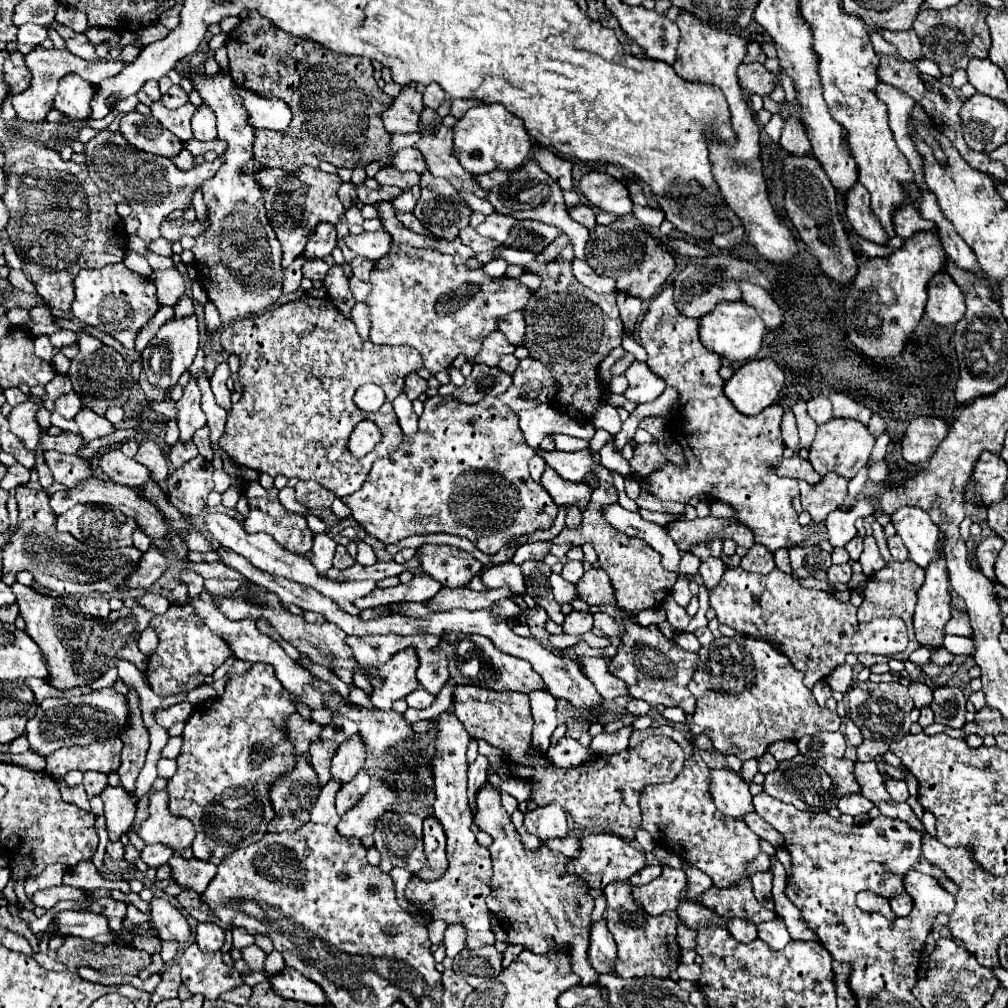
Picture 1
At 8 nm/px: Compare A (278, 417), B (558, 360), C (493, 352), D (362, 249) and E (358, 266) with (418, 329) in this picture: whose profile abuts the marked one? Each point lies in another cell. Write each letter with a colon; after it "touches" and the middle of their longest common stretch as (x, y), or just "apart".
A: touches (400, 345)
B: touches (528, 301)
C: touches (482, 342)
D: touches (386, 255)
E: touches (372, 271)

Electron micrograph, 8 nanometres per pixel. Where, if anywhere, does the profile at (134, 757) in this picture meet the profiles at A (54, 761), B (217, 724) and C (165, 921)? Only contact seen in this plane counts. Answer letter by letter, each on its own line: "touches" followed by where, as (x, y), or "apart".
A: touches (121, 752)
B: apart
C: apart

